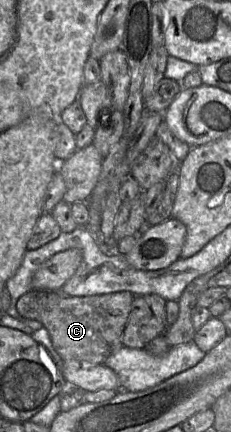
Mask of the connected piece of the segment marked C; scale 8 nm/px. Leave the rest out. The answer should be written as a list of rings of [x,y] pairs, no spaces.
[[[31,290],[18,299],[16,308],[22,316],[43,325],[63,361],[76,360],[98,365],[104,364],[112,354],[124,347],[122,335],[133,299],[134,295],[127,291],[71,297],[61,291]]]

